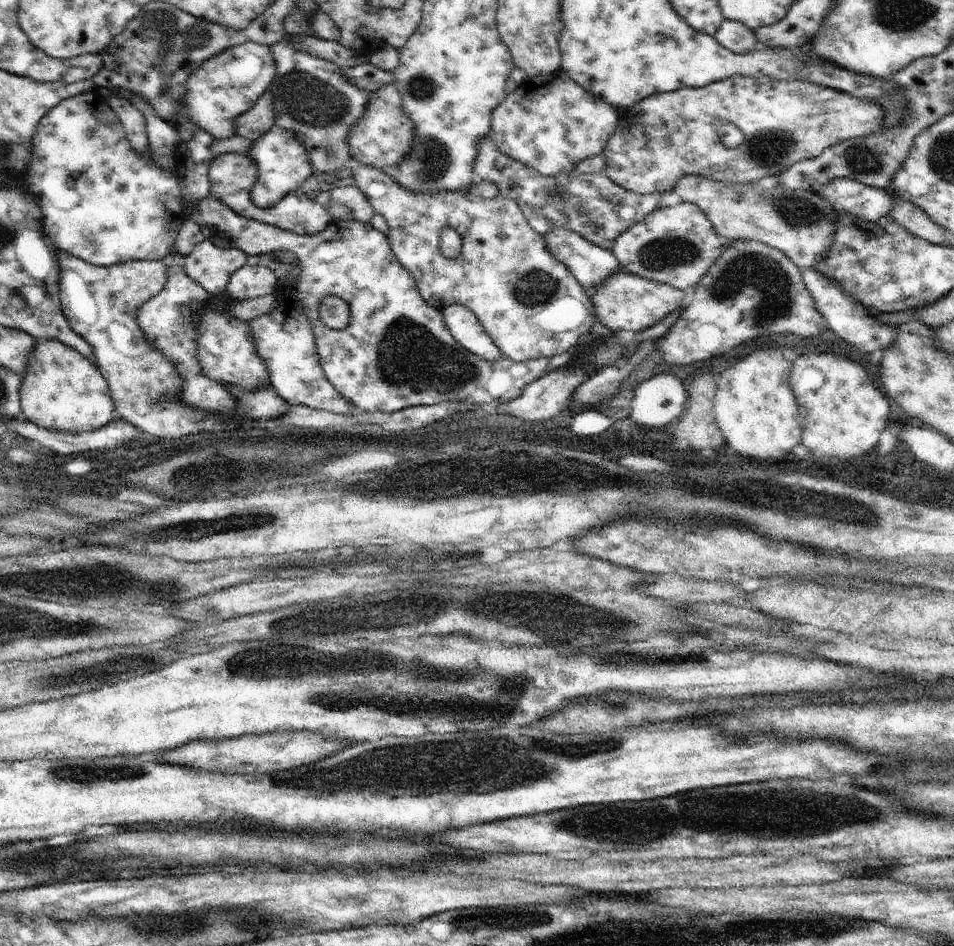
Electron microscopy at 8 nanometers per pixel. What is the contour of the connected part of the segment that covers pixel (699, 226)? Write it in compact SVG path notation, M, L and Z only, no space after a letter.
M682 201L678 205L652 211L644 220L623 232L612 246L611 253L618 259L621 268L629 273L691 291L724 249L725 239L714 230L706 214L695 204Z

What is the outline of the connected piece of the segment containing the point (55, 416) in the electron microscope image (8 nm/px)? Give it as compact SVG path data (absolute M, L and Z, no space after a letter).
M44 339L27 356L28 370L19 386L20 415L40 428L73 433L98 430L112 421L111 390L99 368L79 350L57 341Z

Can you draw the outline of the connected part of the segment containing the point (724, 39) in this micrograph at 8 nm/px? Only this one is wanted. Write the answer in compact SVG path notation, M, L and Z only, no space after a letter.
M724 19L724 22L722 22L713 37L724 48L740 54L751 51L758 45L755 31L740 24L738 21Z

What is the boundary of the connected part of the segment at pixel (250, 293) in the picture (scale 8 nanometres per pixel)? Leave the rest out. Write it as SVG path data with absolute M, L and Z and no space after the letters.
M244 265L230 277L226 294L234 301L255 299L272 294L277 284L278 279L271 269Z

